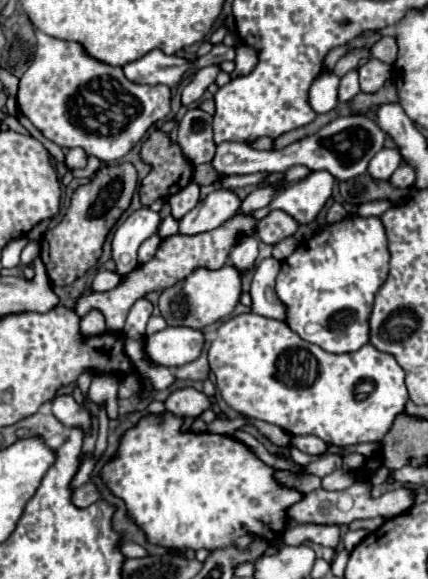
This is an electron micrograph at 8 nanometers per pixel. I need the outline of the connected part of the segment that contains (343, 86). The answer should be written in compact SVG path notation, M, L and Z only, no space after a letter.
M349 71L347 75L341 77L339 83L339 101L347 103L359 93L359 81L357 81L357 71Z

